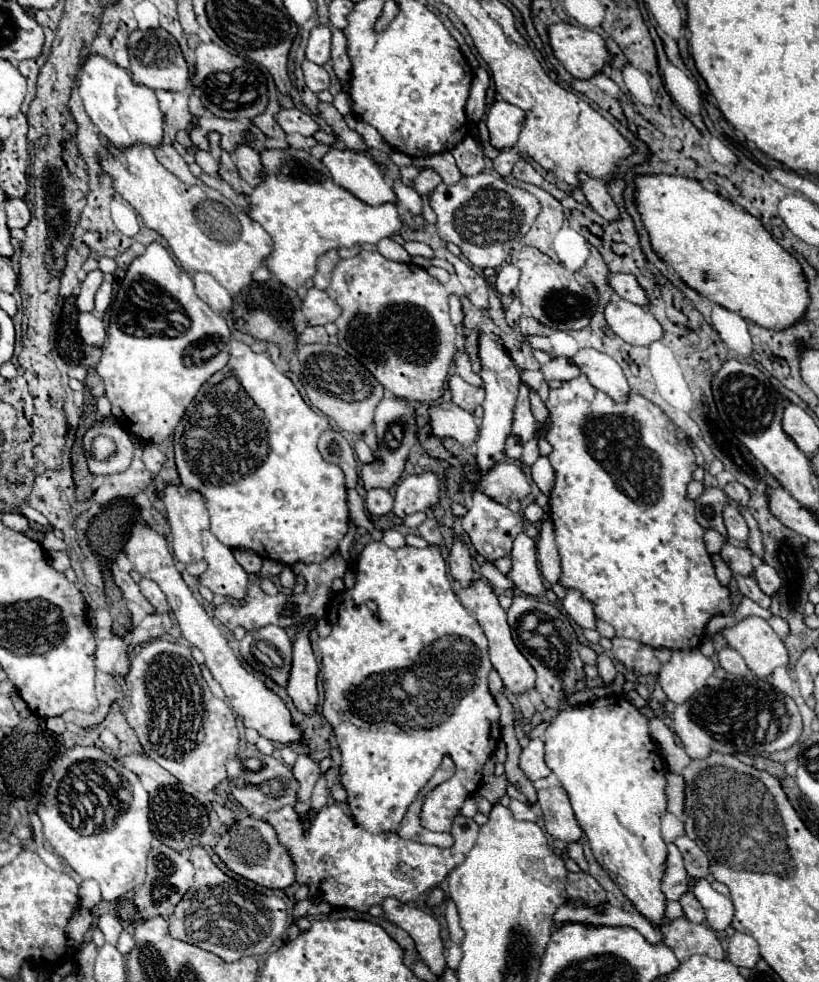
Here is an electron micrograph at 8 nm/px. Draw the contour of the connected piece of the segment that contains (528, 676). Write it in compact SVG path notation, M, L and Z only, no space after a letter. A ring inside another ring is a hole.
M477 580L471 588L463 588L457 592L457 598L459 602L473 614L473 618L477 620L477 624L481 626L481 630L485 632L487 640L489 640L489 660L493 664L493 668L497 670L497 674L501 676L503 680L503 686L519 696L519 694L525 694L525 692L531 692L535 688L535 670L533 666L527 662L527 658L517 650L513 638L511 638L511 630L507 626L507 620L505 620L505 612L501 610L499 602L497 602L497 596L493 592L493 588L489 584L485 584L483 580Z

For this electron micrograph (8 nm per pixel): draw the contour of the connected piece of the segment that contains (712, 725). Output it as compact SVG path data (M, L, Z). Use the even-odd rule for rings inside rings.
M739 678L711 686L709 700L707 690L697 692L685 704L675 706L673 722L677 724L675 732L683 740L689 758L705 758L709 752L739 752L747 756L761 756L759 752L771 754L791 748L803 730L801 714L793 698L759 678Z

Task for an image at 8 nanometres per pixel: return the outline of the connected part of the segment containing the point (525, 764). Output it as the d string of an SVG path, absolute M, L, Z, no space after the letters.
M531 740L527 748L523 748L519 766L531 782L537 782L539 778L547 778L551 774L551 770L545 764L545 750L541 740Z

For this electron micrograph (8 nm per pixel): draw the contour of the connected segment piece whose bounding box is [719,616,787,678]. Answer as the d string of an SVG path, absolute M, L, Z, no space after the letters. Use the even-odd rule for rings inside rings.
M759 616L743 618L735 626L723 628L719 634L743 656L749 670L759 678L769 676L779 666L787 666L783 640Z

